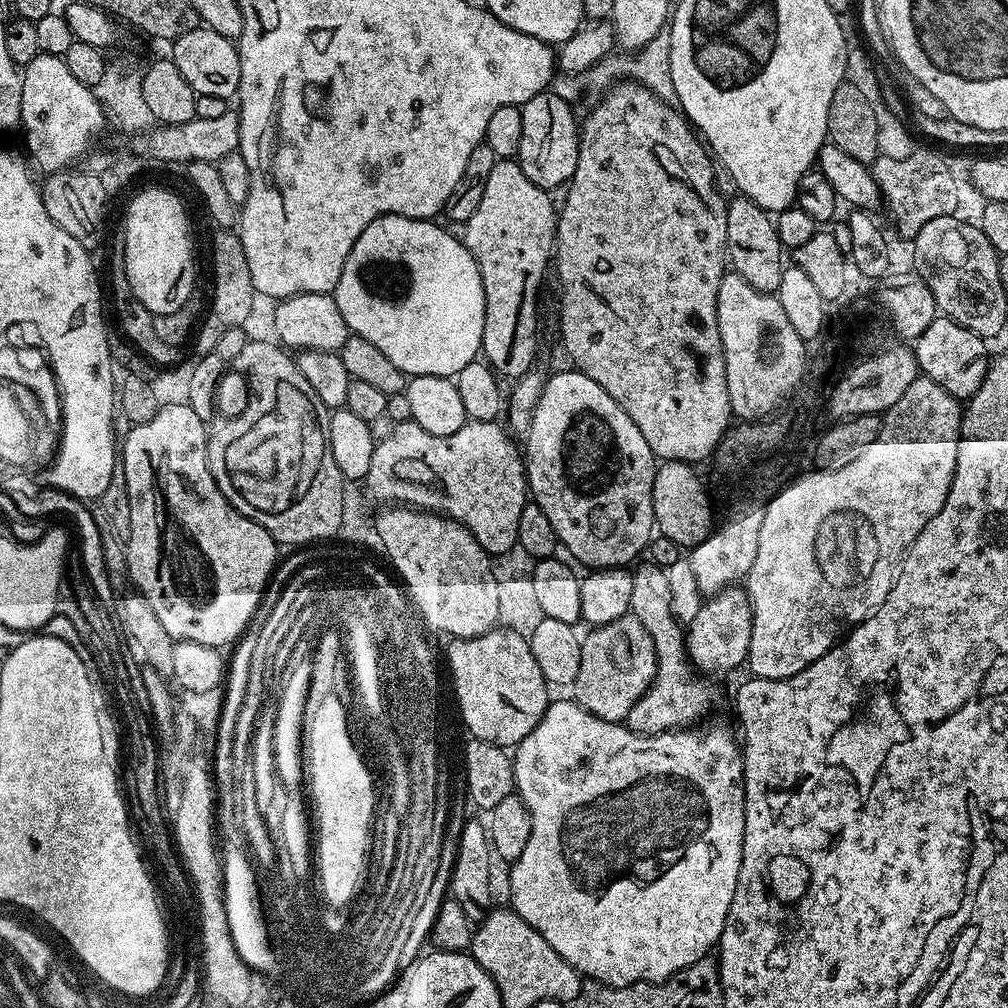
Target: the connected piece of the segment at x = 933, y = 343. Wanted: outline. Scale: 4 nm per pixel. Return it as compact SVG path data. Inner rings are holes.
M940 314L934 322L930 322L930 326L926 326L921 336L916 337L914 351L920 371L927 379L938 382L942 390L946 390L957 400L967 402L976 393L978 386L982 386L988 373L990 355L984 349L984 344L985 337L958 326L958 322Z

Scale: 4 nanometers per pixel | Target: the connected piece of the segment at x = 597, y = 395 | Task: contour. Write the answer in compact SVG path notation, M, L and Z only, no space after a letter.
M575 370L567 371L556 372L553 376L551 373L545 379L542 398L538 398L538 406L532 415L530 430L526 437L526 443L528 443L528 448L526 444L528 490L531 499L542 510L542 514L546 514L546 518L550 518L550 526L554 526L554 534L557 541L562 545L563 551L565 548L578 563L585 564L585 569L588 570L623 568L631 565L631 560L640 551L643 553L649 547L649 541L654 536L656 515L654 514L652 491L654 490L654 478L656 477L658 458L650 450L646 438L642 438L642 430L638 430L638 426L634 426L630 414L626 414L626 410L622 410L622 406L618 406L618 402L614 402L614 398L610 398L610 394L606 394L606 390L602 390L602 386L598 386L598 382L594 382L594 378L590 378L586 374Z

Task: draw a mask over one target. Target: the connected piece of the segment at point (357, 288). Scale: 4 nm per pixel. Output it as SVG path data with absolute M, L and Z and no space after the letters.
M379 216L362 234L344 259L342 278L334 293L338 310L346 318L349 333L366 338L378 346L398 370L409 377L455 377L472 360L481 355L484 343L484 291L478 262L459 235L451 236L432 220L415 220L405 216Z

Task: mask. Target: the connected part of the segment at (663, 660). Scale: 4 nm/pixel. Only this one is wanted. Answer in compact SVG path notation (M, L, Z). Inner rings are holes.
M645 562L640 569L632 572L634 590L630 592L631 615L646 626L652 641L656 643L656 676L652 685L638 698L630 710L626 726L631 732L645 732L652 736L656 732L671 732L695 725L712 708L712 688L707 679L696 678L692 684L693 669L688 659L686 632L670 610L670 582L666 582L664 569L659 565ZM692 688L692 708L688 708L688 691Z

